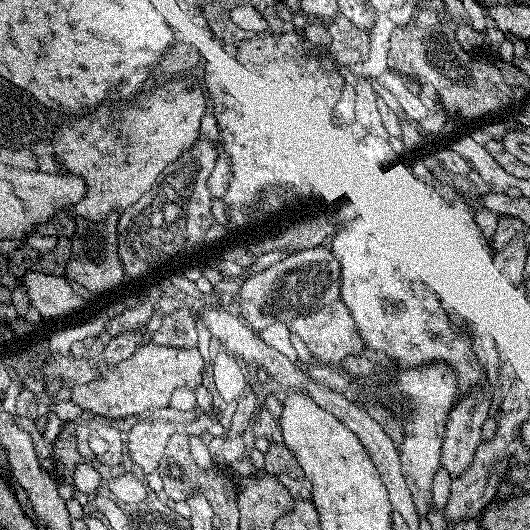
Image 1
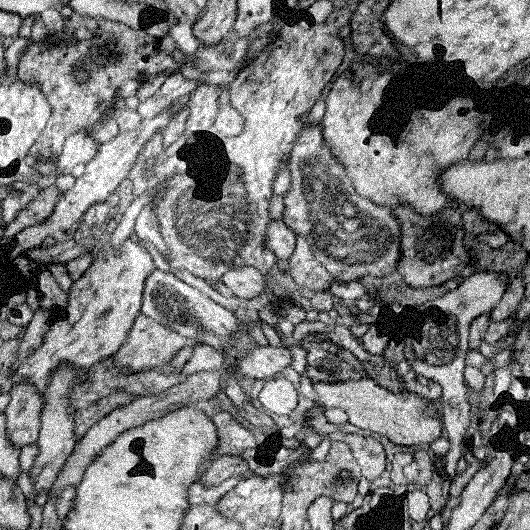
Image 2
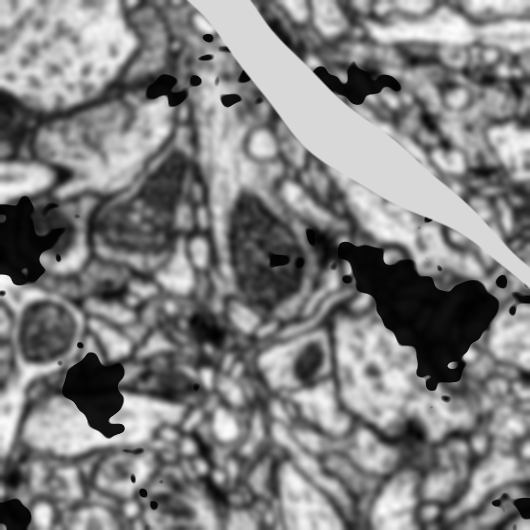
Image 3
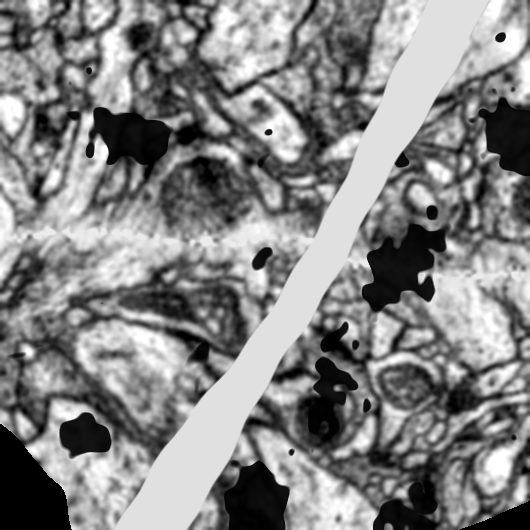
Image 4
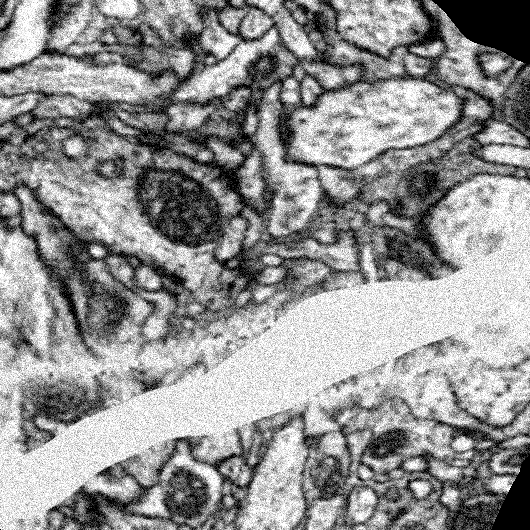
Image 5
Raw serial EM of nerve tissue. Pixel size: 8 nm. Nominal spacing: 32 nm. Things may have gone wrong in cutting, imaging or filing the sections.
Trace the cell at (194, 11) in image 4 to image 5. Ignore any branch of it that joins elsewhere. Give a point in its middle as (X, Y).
(310, 89)

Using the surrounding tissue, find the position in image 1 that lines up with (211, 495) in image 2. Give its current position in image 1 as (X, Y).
(296, 488)

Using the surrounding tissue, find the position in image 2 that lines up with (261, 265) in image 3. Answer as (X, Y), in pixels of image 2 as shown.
(215, 227)

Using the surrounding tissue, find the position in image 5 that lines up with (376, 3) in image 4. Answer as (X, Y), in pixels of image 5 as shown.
(472, 174)

